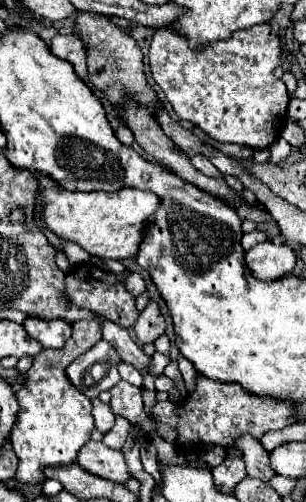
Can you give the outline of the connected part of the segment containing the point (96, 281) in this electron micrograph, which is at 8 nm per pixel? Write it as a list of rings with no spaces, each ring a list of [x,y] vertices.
[[[93,268],[93,276],[75,276],[73,272],[67,274],[65,278],[65,284],[67,284],[67,296],[81,308],[87,308],[103,318],[109,318],[125,328],[131,328],[139,316],[139,312],[135,310],[135,298],[125,290],[125,286],[121,284],[119,278],[125,278],[129,272],[117,276],[117,274],[111,274],[111,272],[105,272],[101,268]]]

